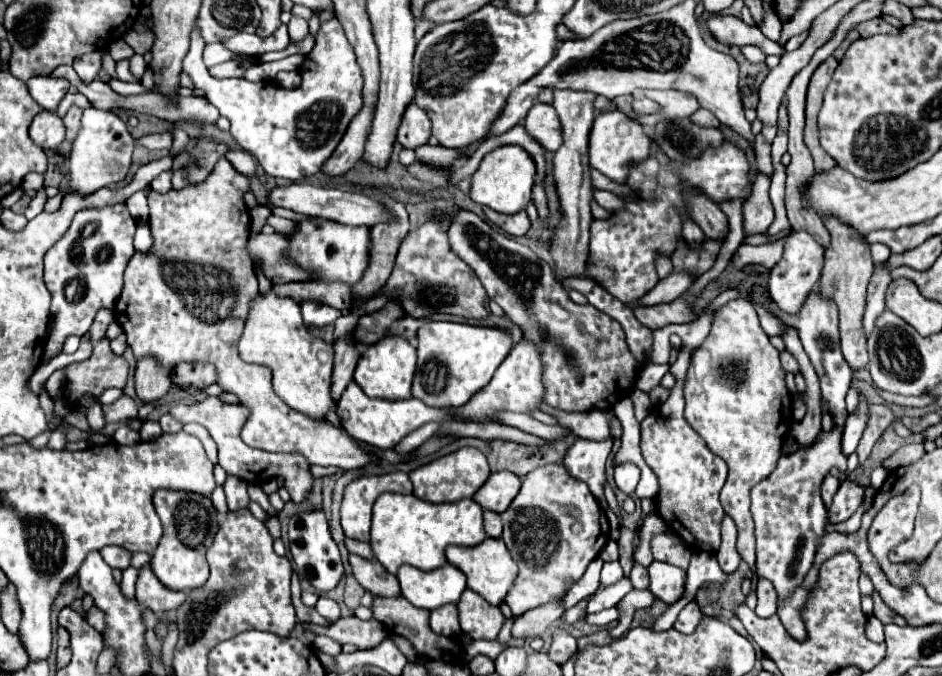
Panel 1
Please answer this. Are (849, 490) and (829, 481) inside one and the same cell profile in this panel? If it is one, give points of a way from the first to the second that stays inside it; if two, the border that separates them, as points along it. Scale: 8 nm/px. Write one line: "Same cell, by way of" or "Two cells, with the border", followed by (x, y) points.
Two cells, with the border (827, 507), (830, 507), (830, 504), (832, 504), (834, 494), (838, 491), (838, 488), (840, 487), (840, 479)

